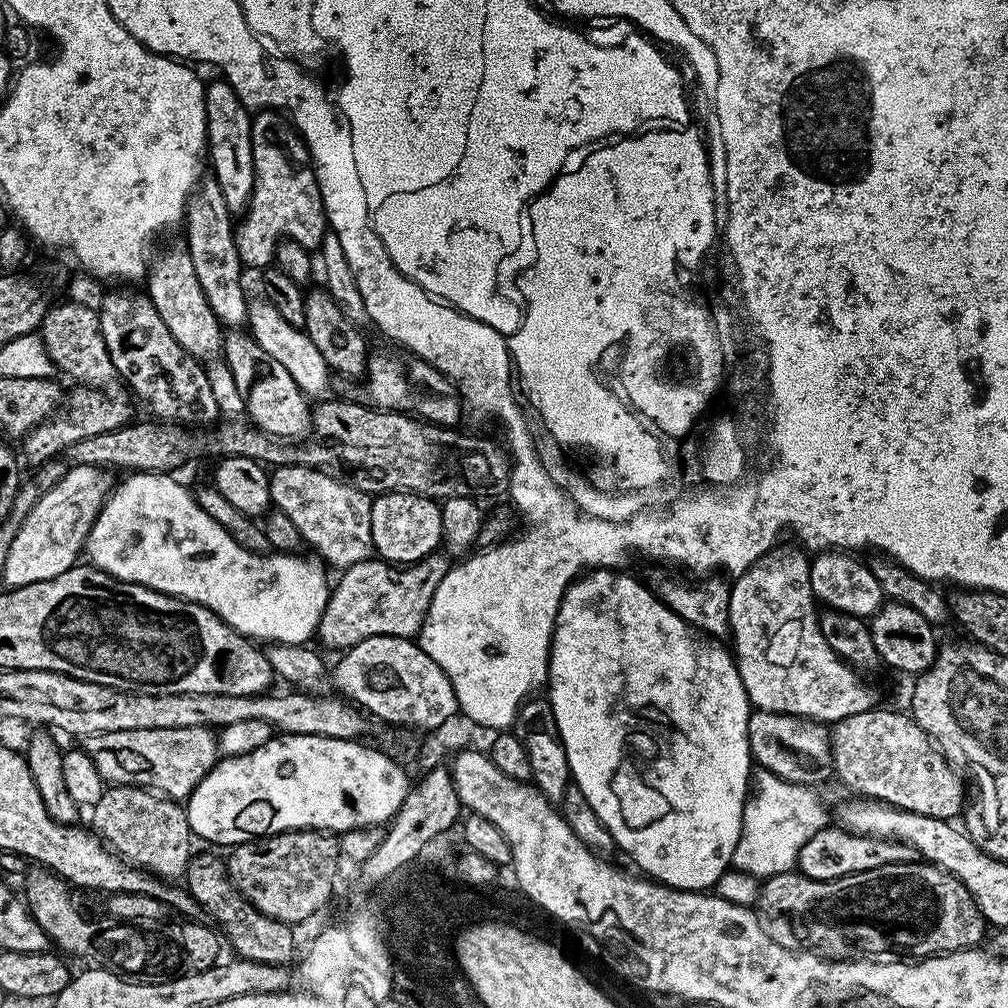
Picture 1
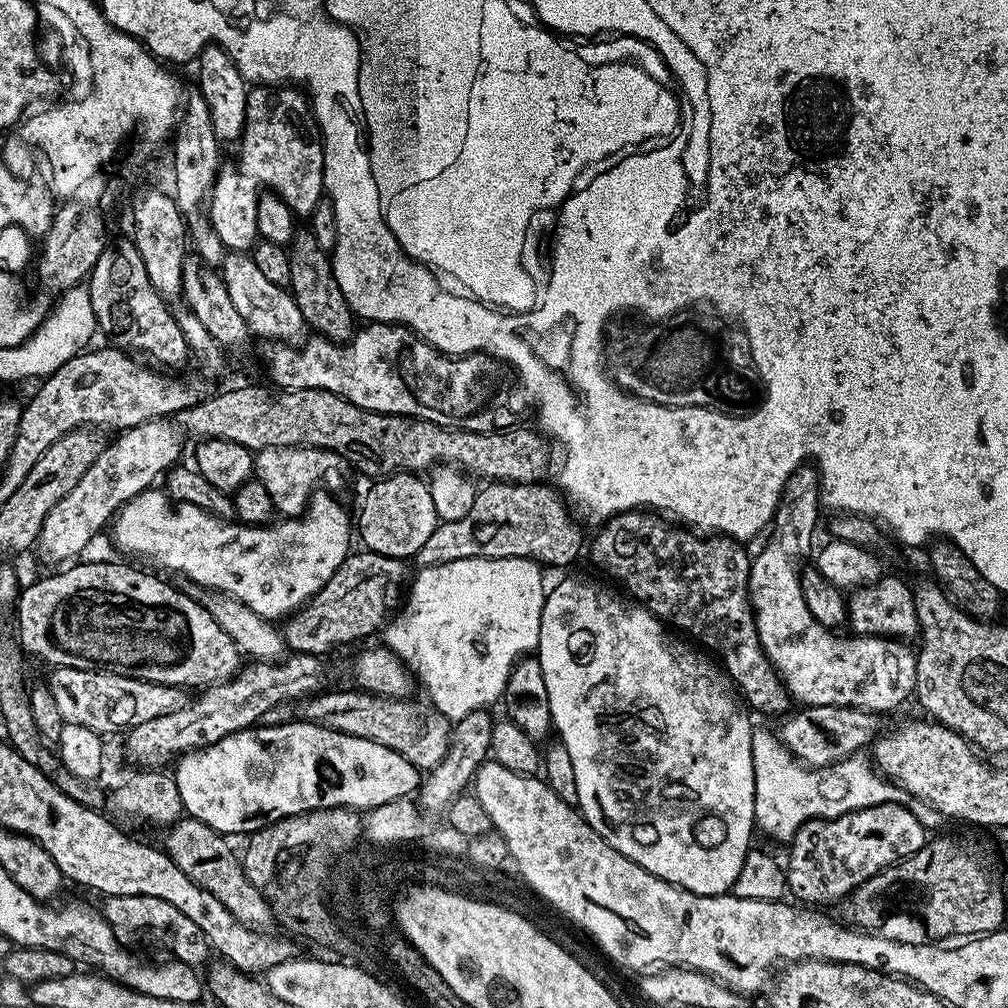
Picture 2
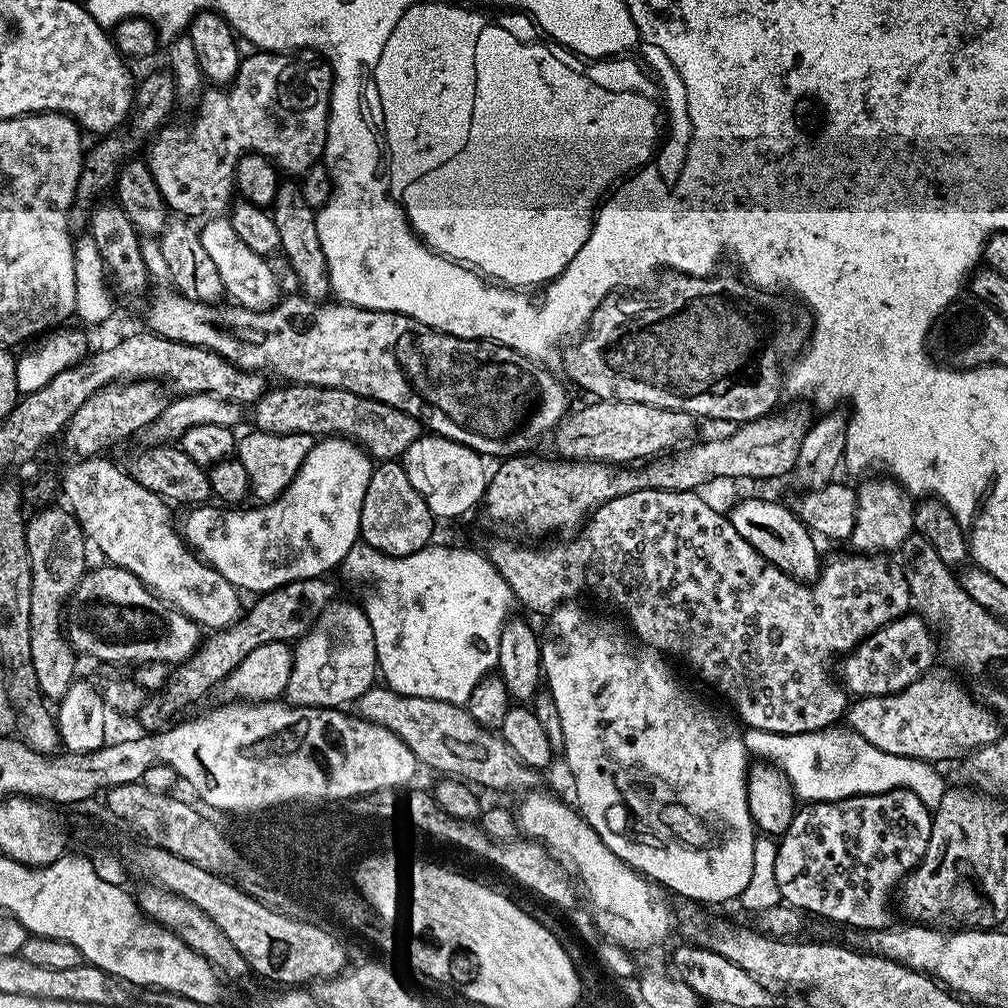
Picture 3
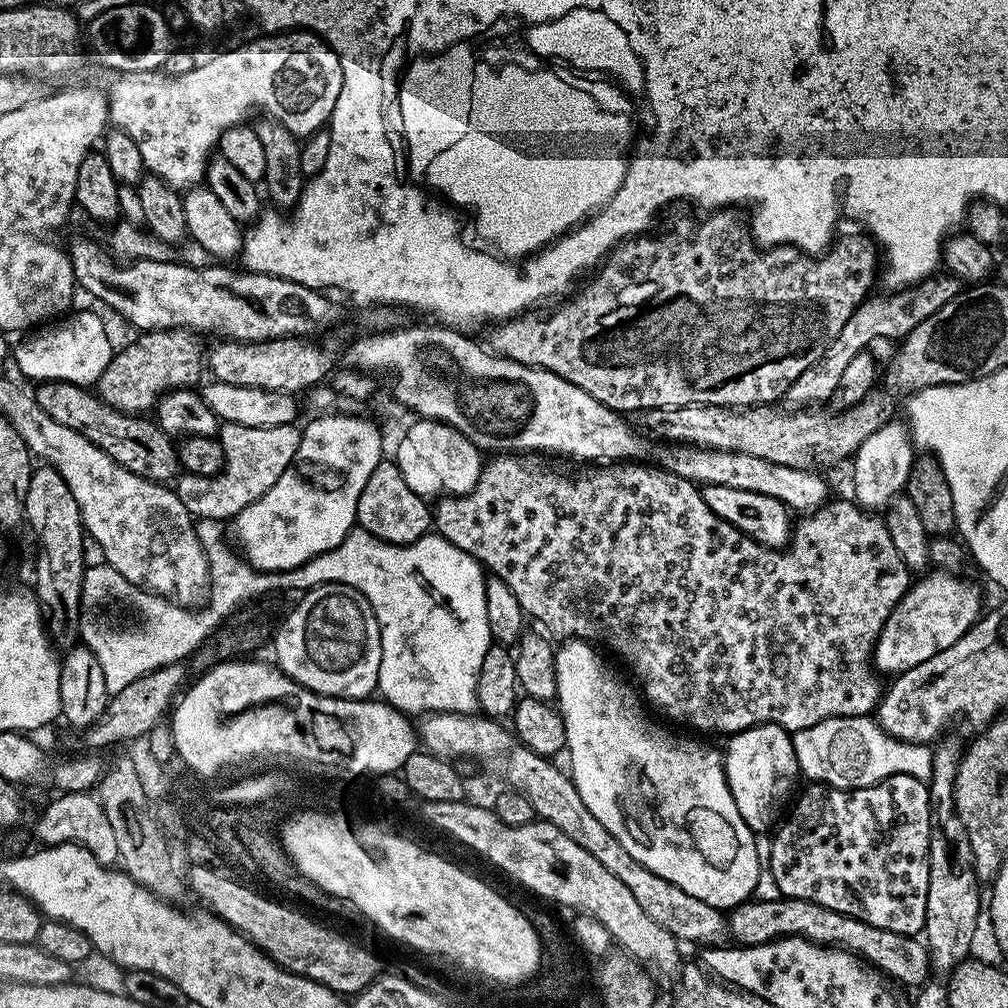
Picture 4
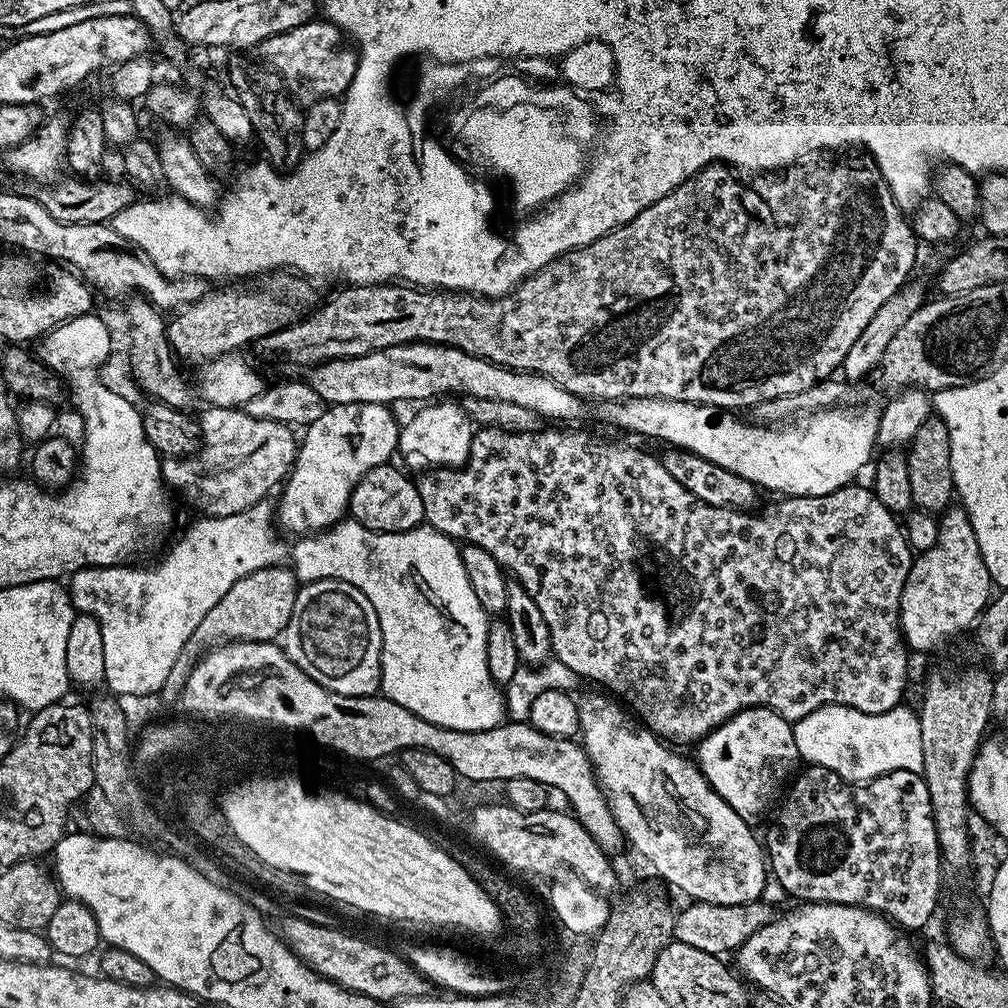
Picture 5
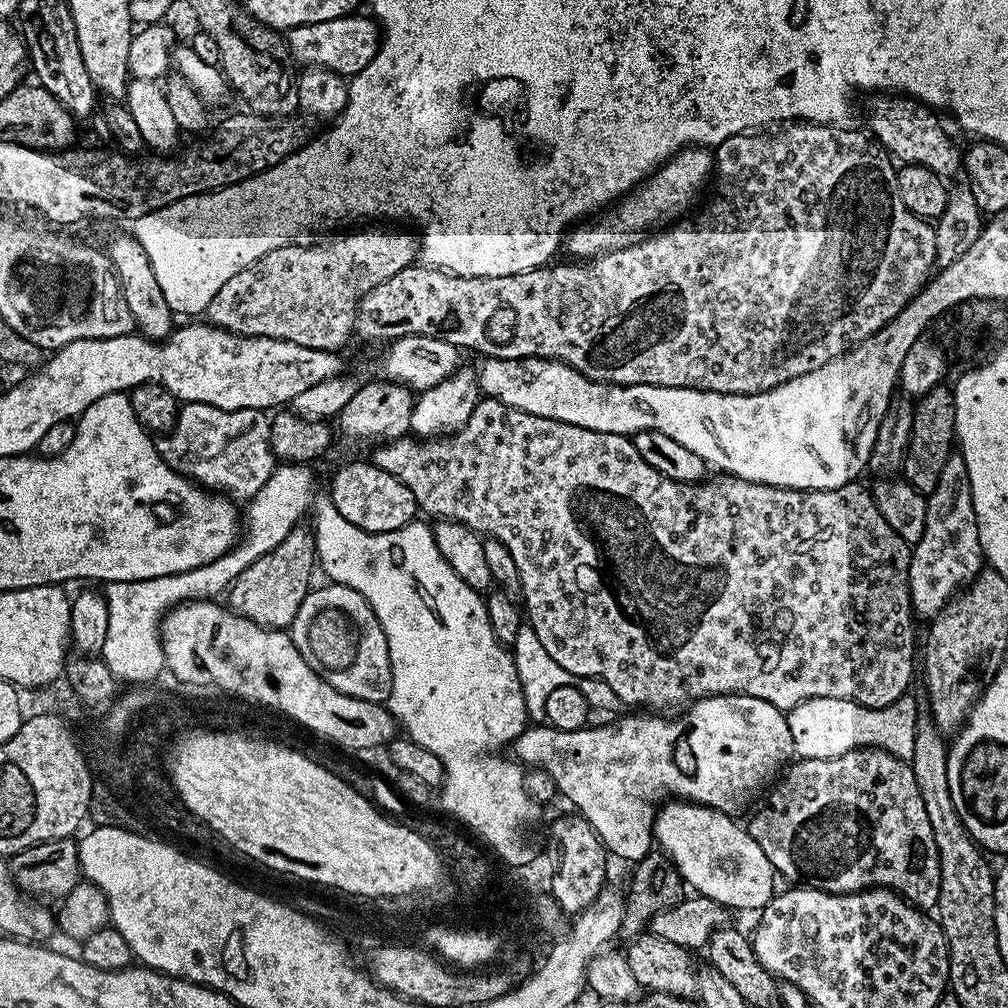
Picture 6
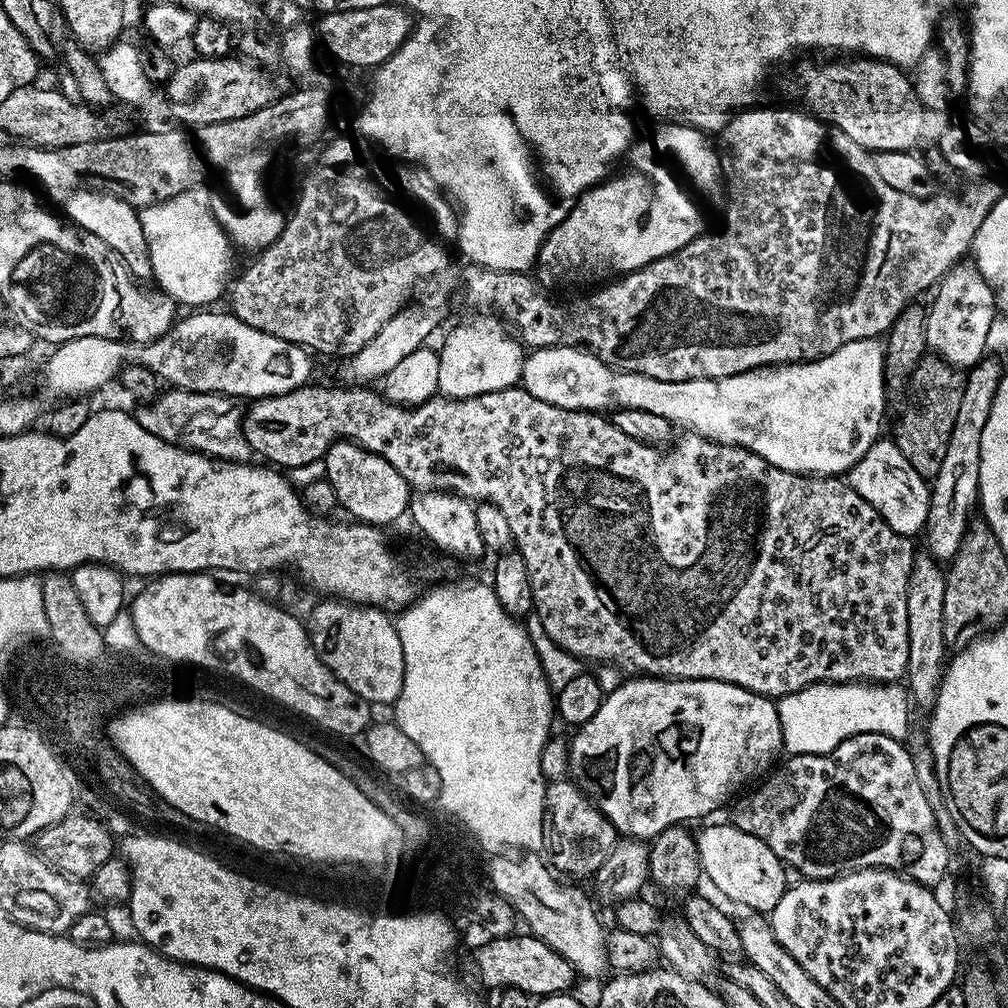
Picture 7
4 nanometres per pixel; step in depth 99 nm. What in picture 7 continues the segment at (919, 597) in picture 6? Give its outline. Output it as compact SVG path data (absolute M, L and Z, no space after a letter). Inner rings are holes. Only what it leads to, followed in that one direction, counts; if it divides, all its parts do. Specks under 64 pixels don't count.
M984 358L973 365L964 381L962 406L958 406L958 419L954 421L954 430L946 446L946 455L942 457L942 466L938 474L931 477L928 493L928 517L924 523L923 539L928 539L926 552L939 562L951 562L962 546L974 509L980 495L980 443L982 426L990 416L990 406L994 394L1002 382L1000 368L990 358Z

